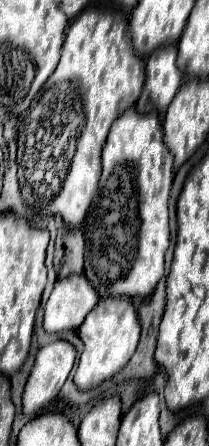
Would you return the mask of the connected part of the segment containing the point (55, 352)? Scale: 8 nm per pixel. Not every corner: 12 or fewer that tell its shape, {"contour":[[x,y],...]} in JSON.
{"contour":[[65,340],[39,348],[23,392],[35,416],[59,394],[77,350]]}

